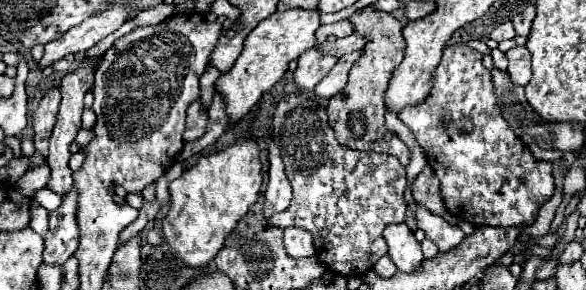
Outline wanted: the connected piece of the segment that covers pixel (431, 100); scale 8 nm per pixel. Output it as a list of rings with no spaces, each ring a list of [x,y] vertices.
[[[466,45],[446,47],[442,53],[442,61],[434,71],[434,85],[430,97],[426,97],[422,105],[408,105],[406,109],[402,109],[398,113],[398,119],[408,125],[408,129],[414,133],[416,141],[424,149],[428,165],[440,179],[442,199],[454,217],[466,219],[472,225],[532,225],[538,207],[554,193],[554,179],[550,175],[548,163],[534,159],[528,147],[508,127],[492,93],[490,71],[482,65],[480,59],[482,53]]]

